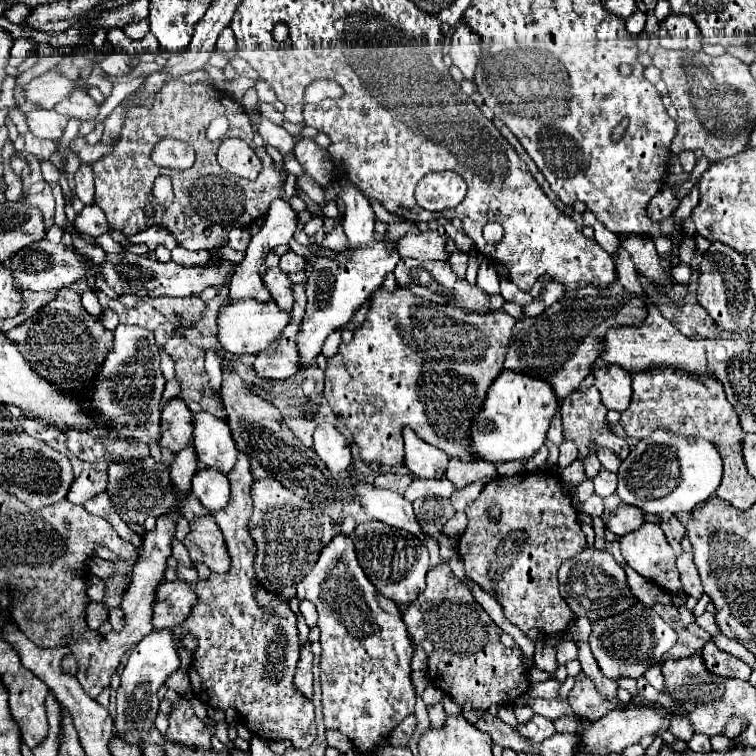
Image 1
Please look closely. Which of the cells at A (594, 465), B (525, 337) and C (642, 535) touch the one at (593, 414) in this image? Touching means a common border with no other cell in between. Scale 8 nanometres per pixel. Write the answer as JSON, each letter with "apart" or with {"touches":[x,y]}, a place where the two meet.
{"A":{"touches":[587,447]},"B":{"touches":[569,395]},"C":"apart"}

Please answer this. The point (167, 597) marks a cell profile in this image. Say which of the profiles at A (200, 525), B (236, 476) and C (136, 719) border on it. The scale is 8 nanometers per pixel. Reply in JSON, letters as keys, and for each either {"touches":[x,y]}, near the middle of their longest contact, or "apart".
{"A":"apart","B":{"touches":[191,609]},"C":{"touches":[163,629]}}

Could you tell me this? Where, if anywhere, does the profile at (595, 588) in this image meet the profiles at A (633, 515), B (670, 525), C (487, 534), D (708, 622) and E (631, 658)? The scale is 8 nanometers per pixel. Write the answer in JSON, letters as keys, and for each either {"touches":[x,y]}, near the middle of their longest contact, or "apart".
{"A":"apart","B":"apart","C":{"touches":[558,586]},"D":"apart","E":{"touches":[616,614]}}

